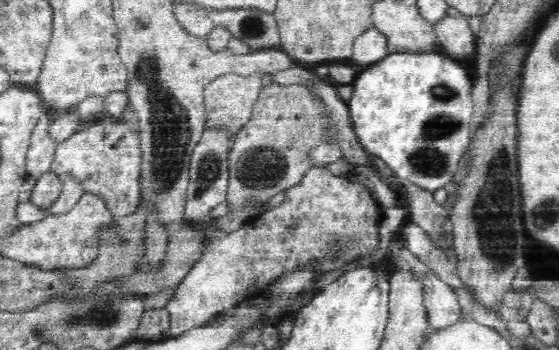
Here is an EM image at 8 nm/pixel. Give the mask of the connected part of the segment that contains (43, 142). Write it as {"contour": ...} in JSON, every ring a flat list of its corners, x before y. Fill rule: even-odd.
{"contour":[[44,114,39,119,29,139,24,165,27,177,35,180,43,173,51,170,51,165,55,158,56,144,52,144,52,140,48,136,49,124,51,122,52,119]]}

